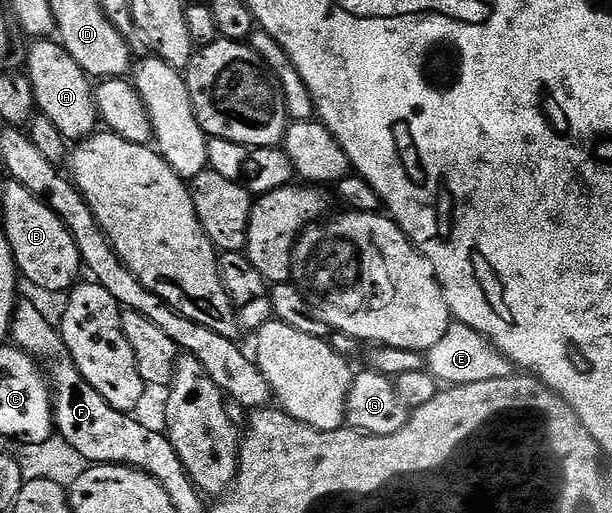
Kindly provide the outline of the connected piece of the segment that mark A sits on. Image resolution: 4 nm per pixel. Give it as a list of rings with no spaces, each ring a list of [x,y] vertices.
[[[39,38],[27,52],[27,69],[25,75],[33,86],[35,95],[35,107],[42,115],[49,118],[49,122],[59,131],[60,136],[67,142],[82,142],[96,135],[97,129],[101,124],[99,107],[95,101],[95,88],[93,87],[92,77],[73,62],[71,55],[63,49],[63,45],[51,38]]]

